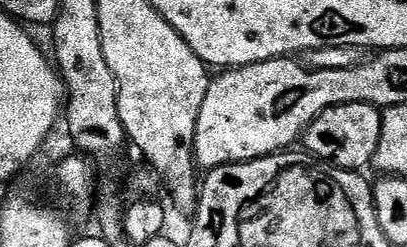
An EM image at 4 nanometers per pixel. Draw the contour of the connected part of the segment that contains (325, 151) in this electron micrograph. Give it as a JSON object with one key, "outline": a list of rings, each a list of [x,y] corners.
{"outline":[[[341,104],[321,112],[311,121],[305,131],[306,153],[323,159],[330,166],[342,170],[362,171],[362,166],[370,167],[375,160],[377,144],[381,140],[383,116],[378,106],[369,104]]]}

